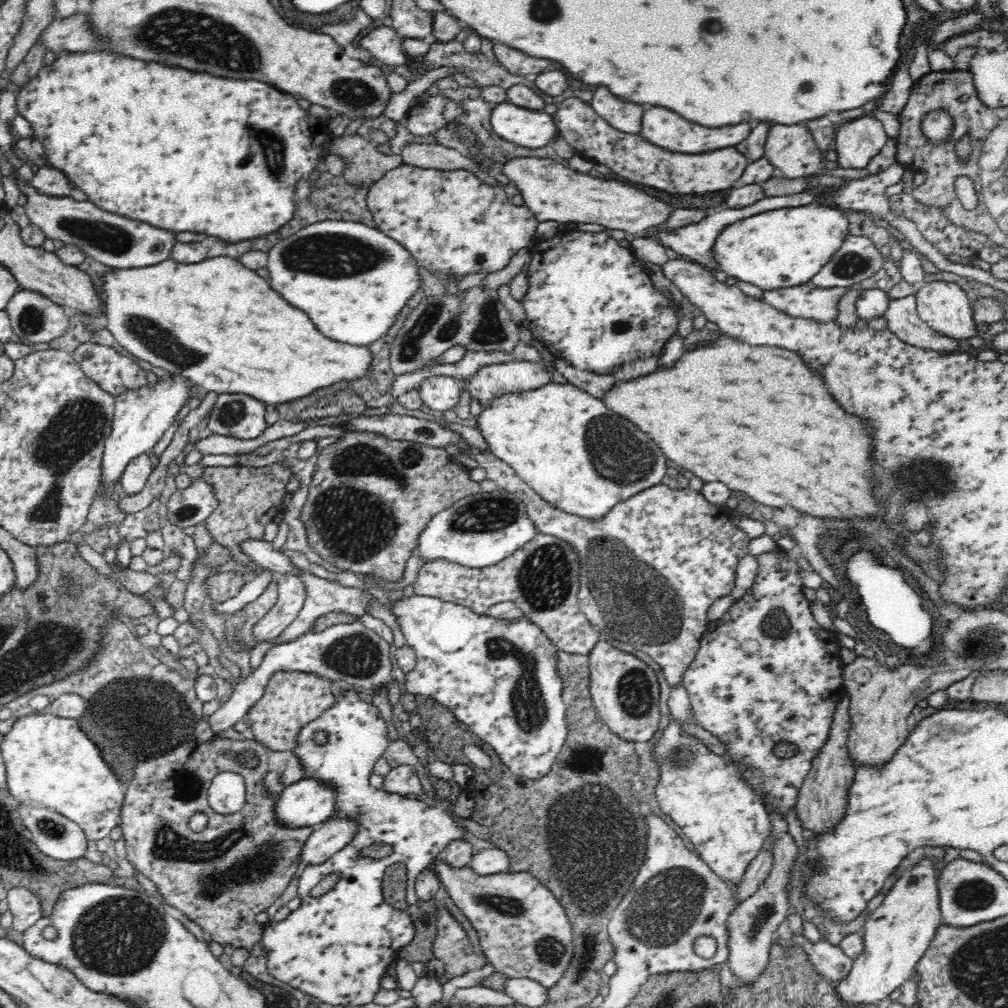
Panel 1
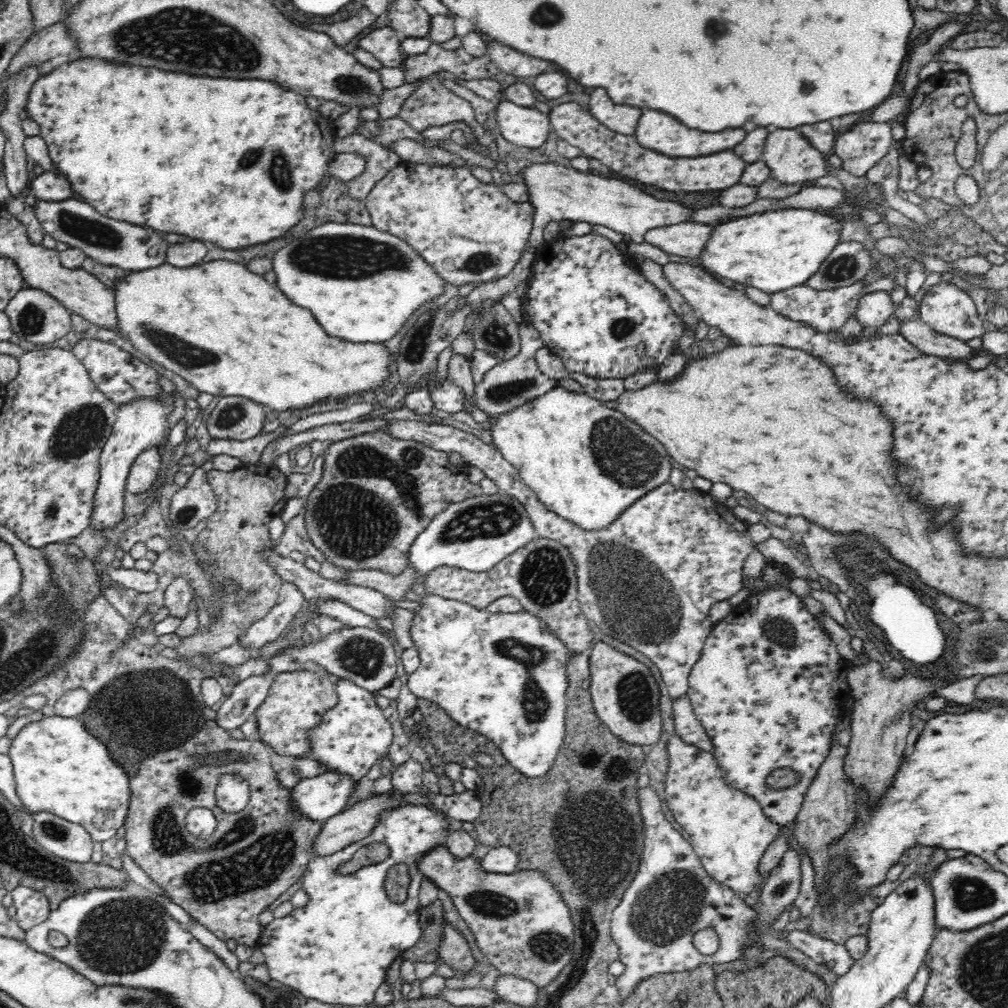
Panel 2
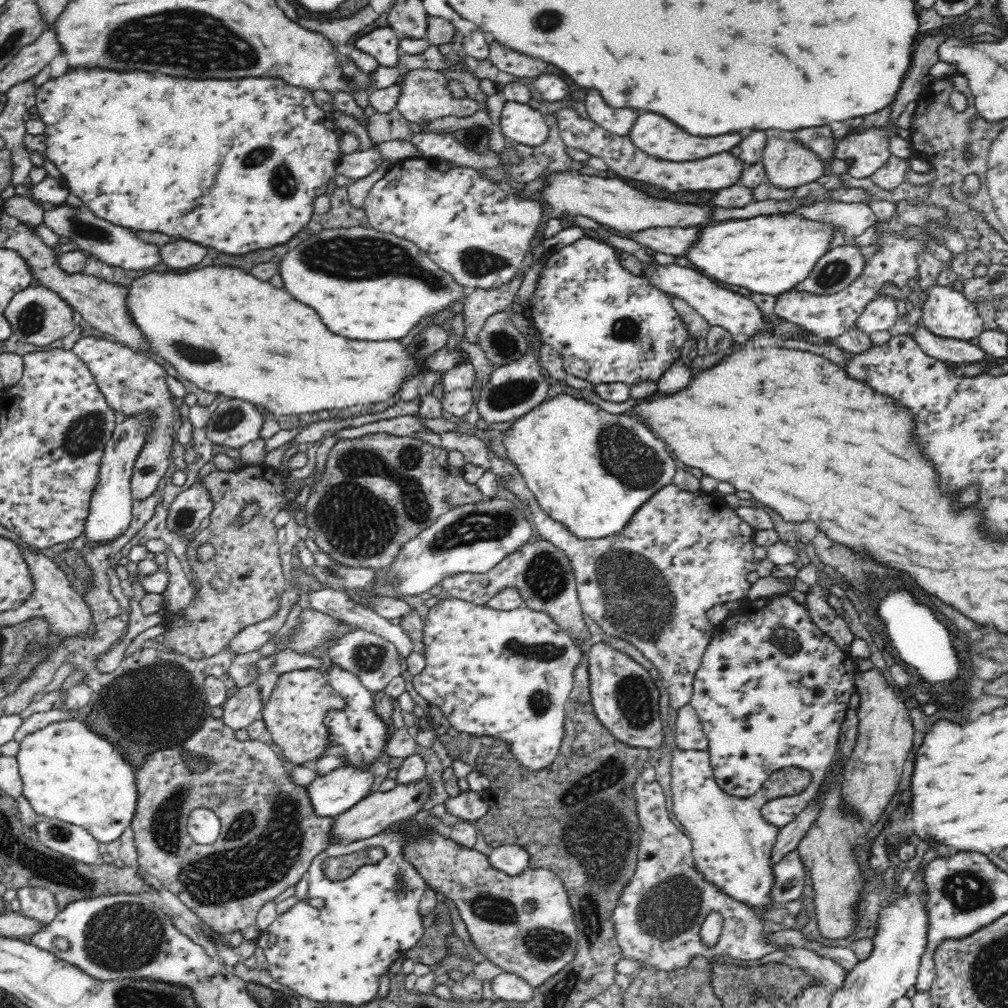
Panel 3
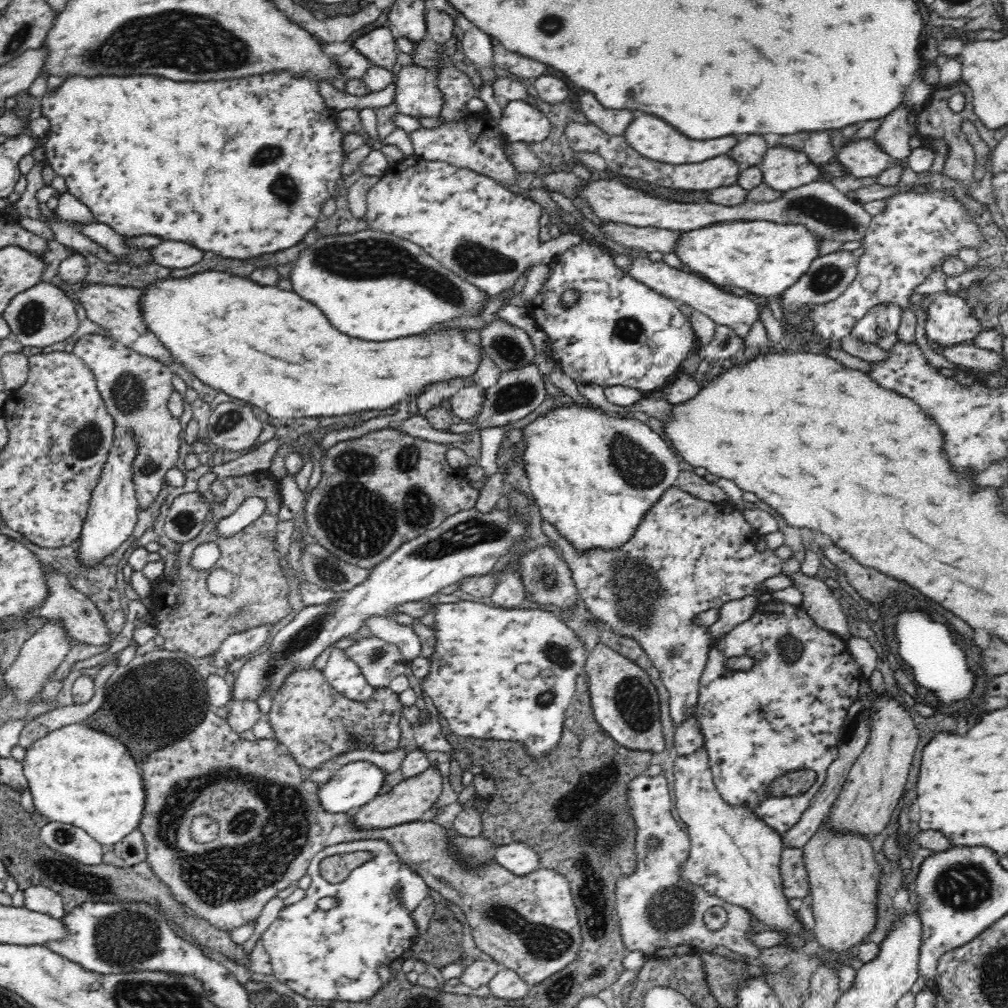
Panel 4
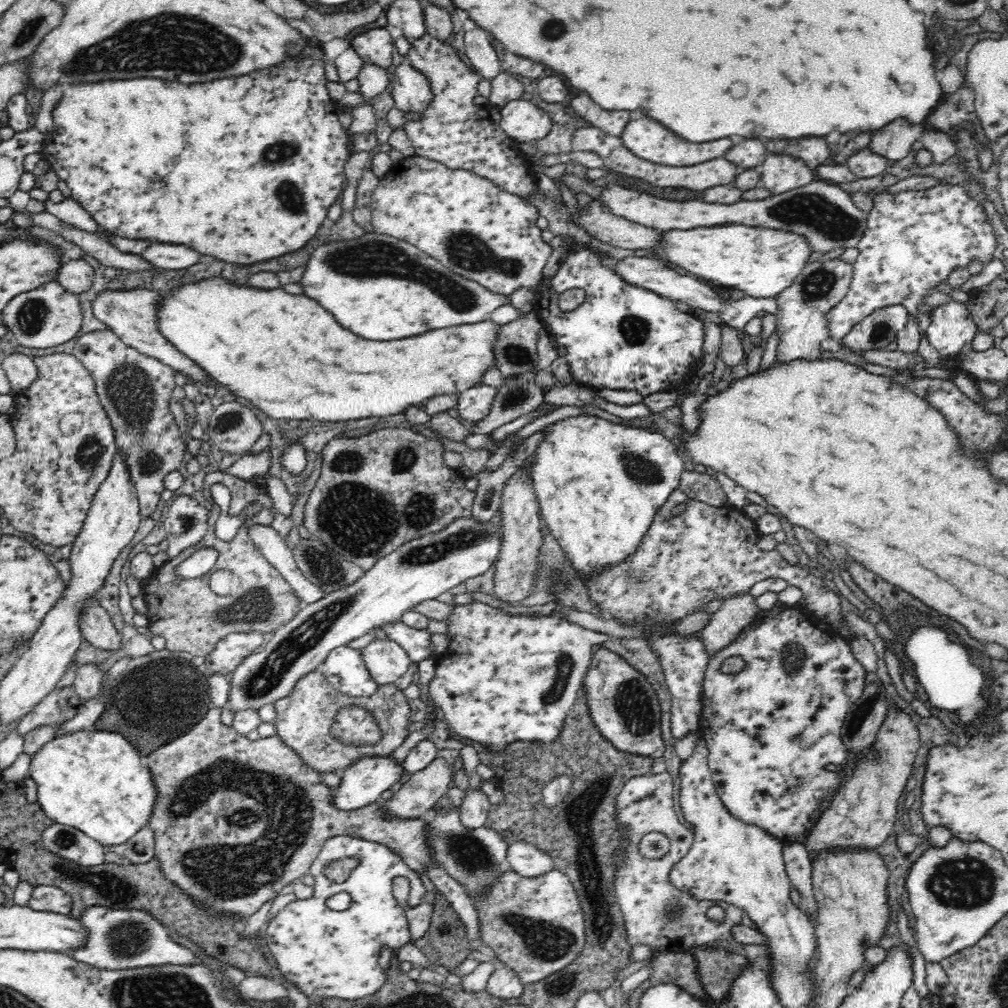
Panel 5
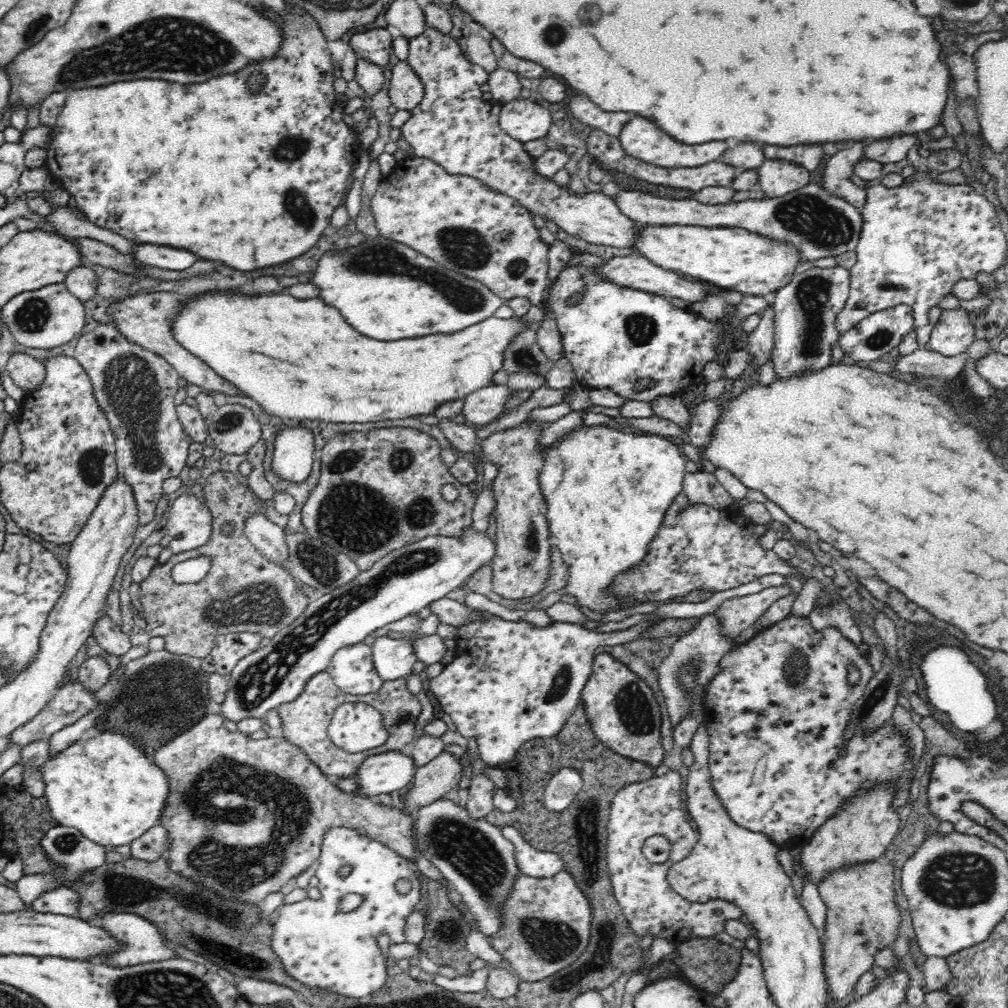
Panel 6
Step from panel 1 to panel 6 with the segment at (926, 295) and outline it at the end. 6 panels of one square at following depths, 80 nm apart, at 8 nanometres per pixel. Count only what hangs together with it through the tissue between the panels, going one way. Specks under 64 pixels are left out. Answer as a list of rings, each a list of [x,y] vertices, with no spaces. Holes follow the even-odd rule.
[[[961,307],[943,310],[926,348],[947,357],[962,354],[976,340],[972,320],[971,313]]]

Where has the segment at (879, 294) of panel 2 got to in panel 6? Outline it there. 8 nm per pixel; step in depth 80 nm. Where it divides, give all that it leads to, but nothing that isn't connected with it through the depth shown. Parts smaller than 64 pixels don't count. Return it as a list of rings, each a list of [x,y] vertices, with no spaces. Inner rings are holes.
[[[900,304],[870,314],[864,320],[855,324],[839,338],[839,346],[844,352],[845,360],[848,362],[878,362],[878,360],[889,359],[888,355],[894,348],[898,348],[901,340],[906,334],[915,330],[914,309],[911,306]]]

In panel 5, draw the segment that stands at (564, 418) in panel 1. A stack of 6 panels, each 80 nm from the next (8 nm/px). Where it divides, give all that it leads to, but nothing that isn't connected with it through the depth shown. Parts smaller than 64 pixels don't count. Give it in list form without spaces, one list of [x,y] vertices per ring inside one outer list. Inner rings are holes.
[[[577,416],[554,422],[554,424],[546,426],[544,431],[547,432],[547,438],[539,445],[537,454],[532,456],[531,459],[533,464],[531,476],[536,495],[538,495],[538,501],[540,501],[541,517],[544,518],[550,532],[564,551],[564,556],[570,562],[570,566],[574,568],[578,582],[586,585],[590,583],[590,580],[595,580],[598,576],[604,574],[604,572],[609,571],[610,568],[620,566],[626,559],[630,559],[637,554],[640,544],[643,544],[646,534],[653,527],[654,516],[666,504],[666,500],[669,500],[673,492],[680,489],[681,477],[685,472],[684,460],[682,460],[681,455],[678,455],[680,450],[670,440],[664,438],[662,434],[658,434],[654,428],[631,426],[627,422],[614,424],[595,416]]]

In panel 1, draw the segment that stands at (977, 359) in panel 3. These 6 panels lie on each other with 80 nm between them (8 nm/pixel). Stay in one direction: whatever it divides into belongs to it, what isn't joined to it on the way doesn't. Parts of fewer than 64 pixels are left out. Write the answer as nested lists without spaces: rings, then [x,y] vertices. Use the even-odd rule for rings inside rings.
[[[914,292],[898,300],[890,299],[890,308],[882,317],[885,329],[916,348],[945,354],[960,352],[958,340],[936,332],[920,319]]]

